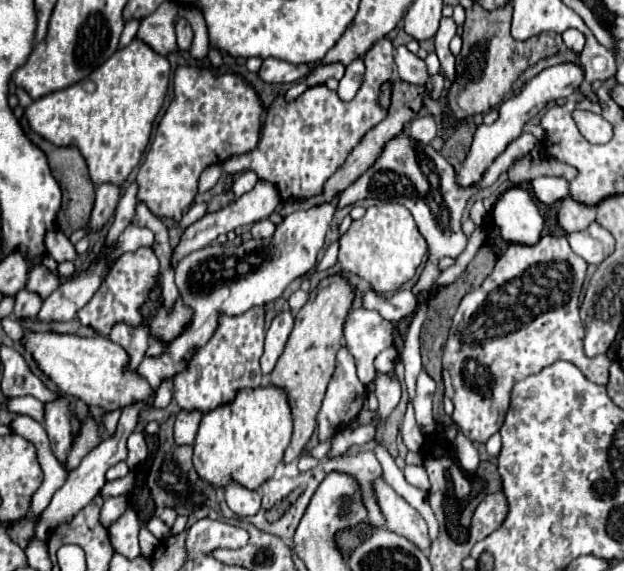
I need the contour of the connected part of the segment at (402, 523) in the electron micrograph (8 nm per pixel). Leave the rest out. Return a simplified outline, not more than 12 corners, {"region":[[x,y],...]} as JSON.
{"region":[[382,477],[372,481],[386,529],[428,551],[422,515]]}

